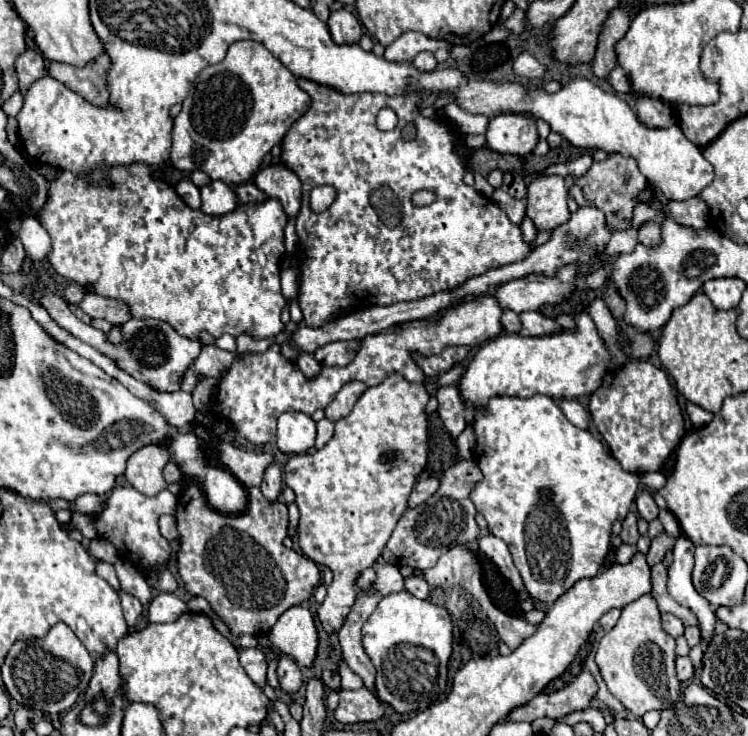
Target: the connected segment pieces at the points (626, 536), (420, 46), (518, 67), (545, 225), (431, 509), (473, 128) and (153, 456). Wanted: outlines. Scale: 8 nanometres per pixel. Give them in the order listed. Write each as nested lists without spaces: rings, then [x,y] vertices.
[[[628,513],[626,519],[622,521],[622,533],[620,533],[622,541],[628,543],[628,545],[636,545],[638,541],[638,529],[636,529],[636,515],[634,513]]]
[[[406,31],[386,47],[384,57],[388,61],[412,61],[420,51],[438,51],[438,49],[452,49],[452,45],[416,31]]]
[[[524,52],[520,54],[512,64],[514,72],[521,77],[529,79],[540,79],[547,69],[540,64],[531,54]]]
[[[536,177],[528,185],[526,213],[534,221],[536,229],[554,229],[570,219],[566,197],[568,189],[564,177]]]
[[[458,461],[454,467],[444,471],[436,493],[424,505],[404,511],[384,547],[382,557],[398,567],[410,565],[412,569],[424,571],[434,567],[438,557],[458,543],[458,537],[464,537],[464,543],[476,541],[480,537],[480,529],[476,523],[476,507],[470,501],[470,491],[478,481],[482,481],[482,471],[474,461]]]
[[[446,105],[444,107],[444,115],[464,133],[464,135],[482,135],[488,127],[488,117],[484,115],[472,115],[462,111],[458,105]]]
[[[160,445],[142,447],[128,459],[126,481],[140,493],[154,497],[156,493],[168,487],[168,483],[162,477],[162,469],[168,461],[170,453],[166,447]]]

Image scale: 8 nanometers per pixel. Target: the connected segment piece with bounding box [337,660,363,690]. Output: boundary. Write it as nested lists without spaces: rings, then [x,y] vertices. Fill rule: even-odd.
[[[343,660],[338,662],[337,671],[341,677],[342,689],[357,690],[363,686],[362,679],[354,674]]]

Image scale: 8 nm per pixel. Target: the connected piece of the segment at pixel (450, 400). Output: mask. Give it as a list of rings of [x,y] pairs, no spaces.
[[[458,385],[438,389],[436,399],[438,399],[438,415],[444,423],[444,427],[448,429],[448,433],[452,437],[458,437],[466,427],[464,405],[462,405],[462,399],[460,399]]]

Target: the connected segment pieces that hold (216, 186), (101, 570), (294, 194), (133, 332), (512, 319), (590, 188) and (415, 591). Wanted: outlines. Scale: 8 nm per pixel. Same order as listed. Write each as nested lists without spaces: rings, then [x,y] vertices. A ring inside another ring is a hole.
[[[212,181],[210,185],[202,187],[200,195],[202,195],[200,211],[206,215],[214,215],[214,217],[224,215],[224,213],[230,213],[238,205],[234,191],[222,181]]]
[[[98,561],[96,563],[96,575],[98,577],[102,577],[104,581],[108,581],[108,585],[112,587],[112,589],[120,589],[120,583],[118,583],[118,577],[116,577],[116,571],[114,571],[114,567],[110,565],[110,563],[102,563],[102,561]]]
[[[270,165],[256,173],[254,185],[258,189],[262,189],[268,197],[276,197],[282,203],[284,213],[290,219],[294,219],[298,215],[302,183],[294,171],[290,171],[288,167],[282,167],[282,165]]]
[[[44,291],[42,293],[42,305],[46,307],[46,311],[50,313],[50,317],[62,329],[66,329],[68,333],[72,333],[76,339],[88,343],[90,347],[94,347],[96,351],[100,351],[104,357],[112,359],[118,369],[126,371],[128,375],[132,375],[134,379],[150,385],[156,391],[168,391],[168,393],[178,391],[184,373],[192,367],[192,363],[196,359],[198,345],[202,345],[202,343],[198,343],[194,339],[186,339],[186,337],[178,335],[166,321],[158,321],[158,319],[136,319],[136,317],[132,317],[130,321],[126,321],[126,323],[120,325],[122,343],[114,345],[114,343],[108,341],[108,337],[106,337],[104,331],[98,331],[92,325],[82,323],[72,313],[72,309],[68,307],[68,303],[62,297],[58,297],[56,293]]]
[[[504,311],[504,315],[502,315],[502,325],[504,325],[506,331],[518,333],[518,331],[520,331],[520,317],[518,317],[518,313],[514,313],[514,311]]]
[[[612,153],[612,155],[608,155],[606,161],[594,163],[586,171],[586,175],[578,177],[576,185],[582,189],[584,199],[588,199],[590,203],[594,203],[598,209],[602,209],[606,213],[610,227],[614,227],[616,231],[622,231],[622,229],[628,229],[632,225],[632,211],[638,205],[638,193],[648,187],[648,181],[638,171],[636,159]]]
[[[418,575],[406,577],[406,579],[404,579],[404,589],[406,589],[410,595],[418,597],[418,599],[428,599],[428,583],[426,583],[422,577],[418,577]]]

